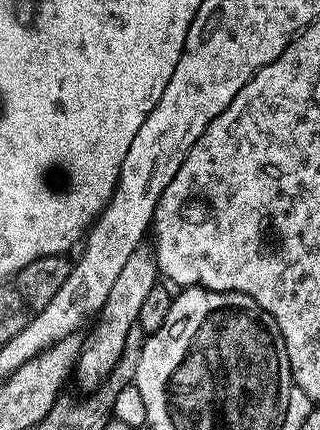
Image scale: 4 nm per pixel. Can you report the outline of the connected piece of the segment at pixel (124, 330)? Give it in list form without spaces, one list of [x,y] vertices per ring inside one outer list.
[[[147,246],[133,250],[133,255],[129,258],[129,262],[125,262],[125,267],[121,269],[113,290],[109,290],[109,298],[105,298],[105,306],[94,317],[90,325],[91,334],[87,340],[85,338],[82,341],[79,359],[75,361],[73,369],[74,379],[79,379],[81,387],[87,388],[86,390],[98,388],[103,383],[103,379],[111,373],[113,366],[117,366],[125,350],[125,338],[129,338],[129,330],[138,325],[141,305],[145,303],[149,290],[153,290],[159,279],[159,267],[155,265],[154,251]]]

